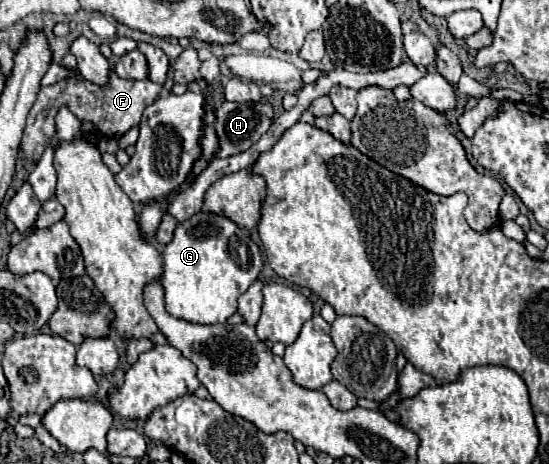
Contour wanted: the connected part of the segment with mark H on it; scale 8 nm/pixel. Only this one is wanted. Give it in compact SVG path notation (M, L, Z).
M260 100L256 104L222 102L216 110L216 134L220 140L218 156L226 158L248 150L272 124L272 104Z

